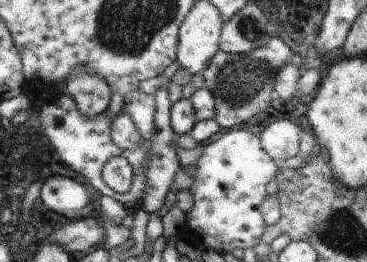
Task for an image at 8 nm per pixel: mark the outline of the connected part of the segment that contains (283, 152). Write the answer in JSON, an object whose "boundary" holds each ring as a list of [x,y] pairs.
{"boundary":[[[287,119],[269,123],[259,133],[261,149],[275,162],[291,159],[298,153],[301,129]]]}

